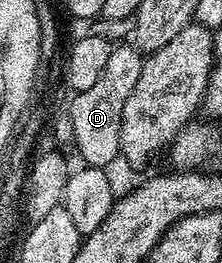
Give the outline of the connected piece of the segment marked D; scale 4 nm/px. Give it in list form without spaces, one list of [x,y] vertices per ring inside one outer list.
[[[133,45],[115,46],[112,57],[108,57],[108,65],[104,65],[104,73],[89,89],[77,92],[68,103],[68,131],[74,134],[74,143],[78,146],[81,162],[88,167],[109,168],[109,163],[119,158],[120,125],[122,124],[122,110],[132,97],[132,89],[136,89],[136,81],[140,81],[143,52]]]

